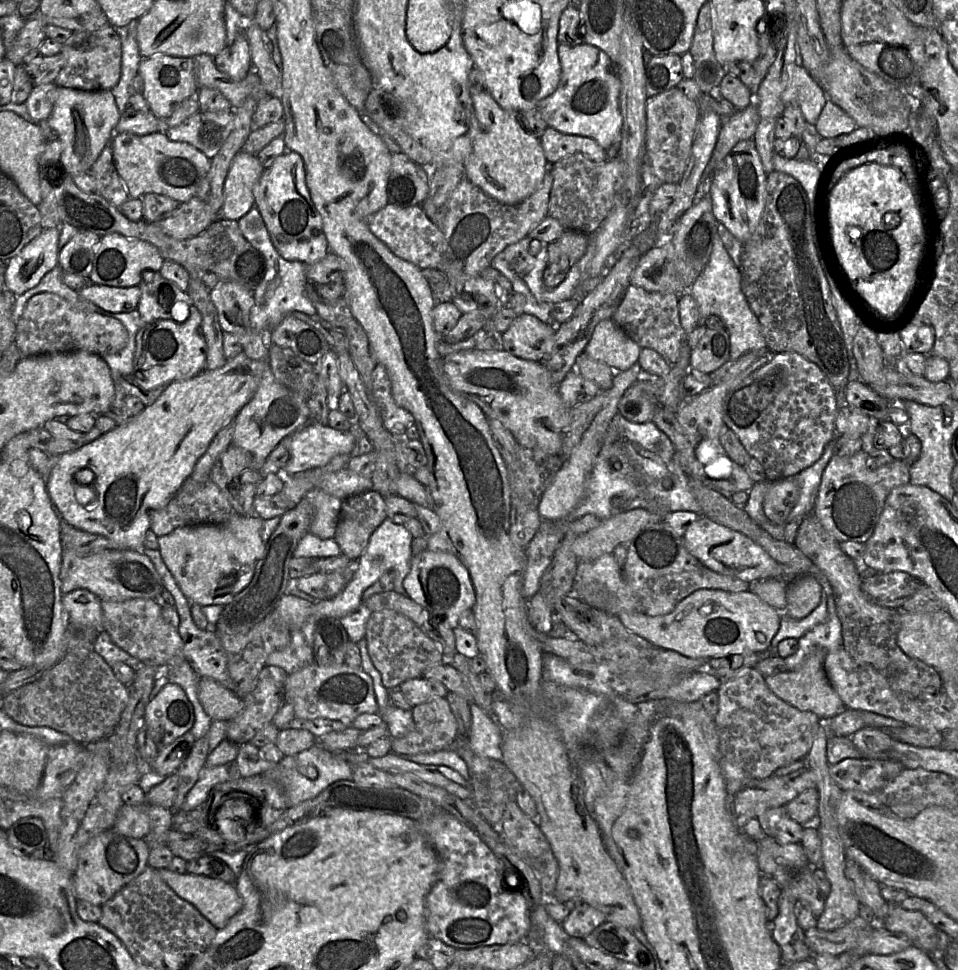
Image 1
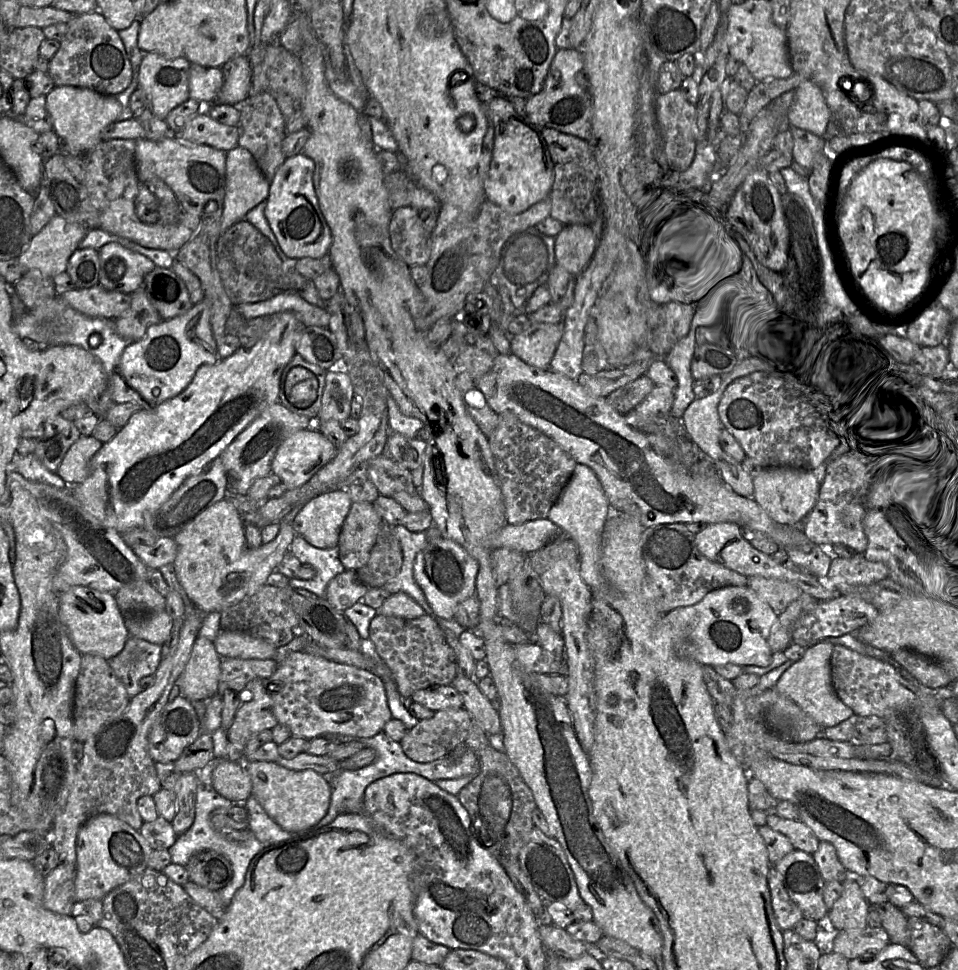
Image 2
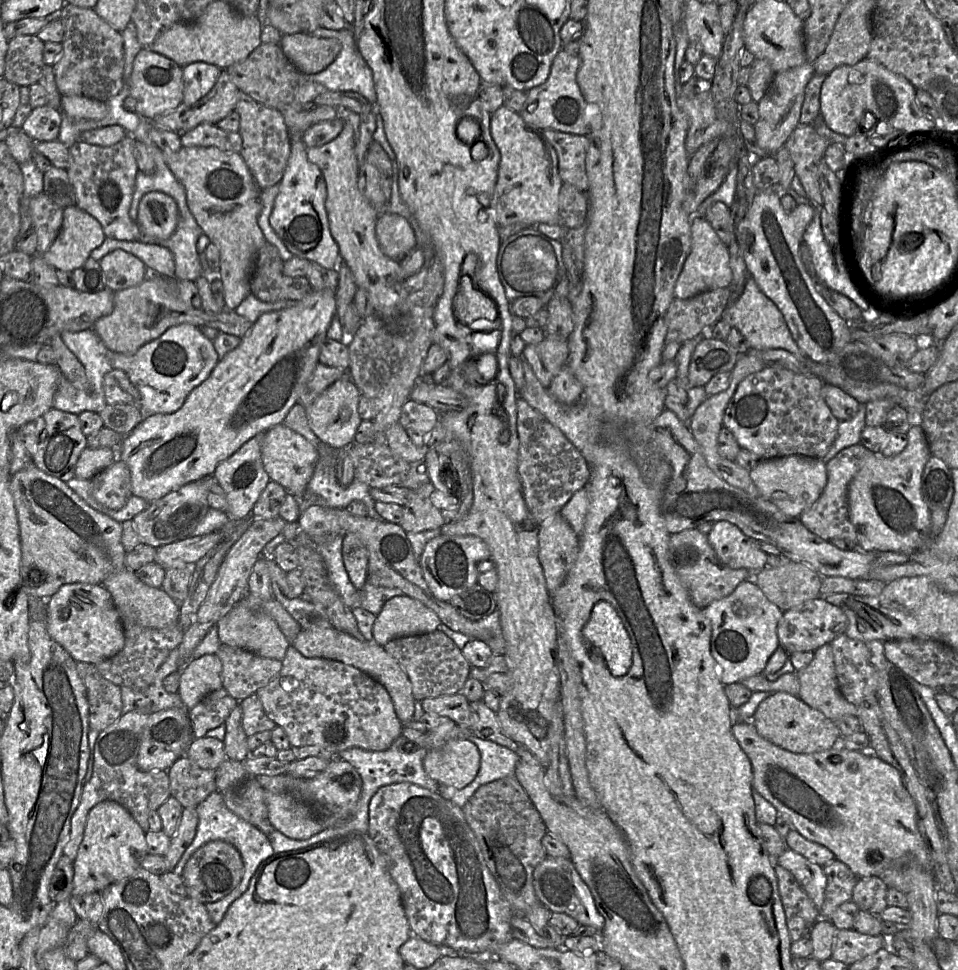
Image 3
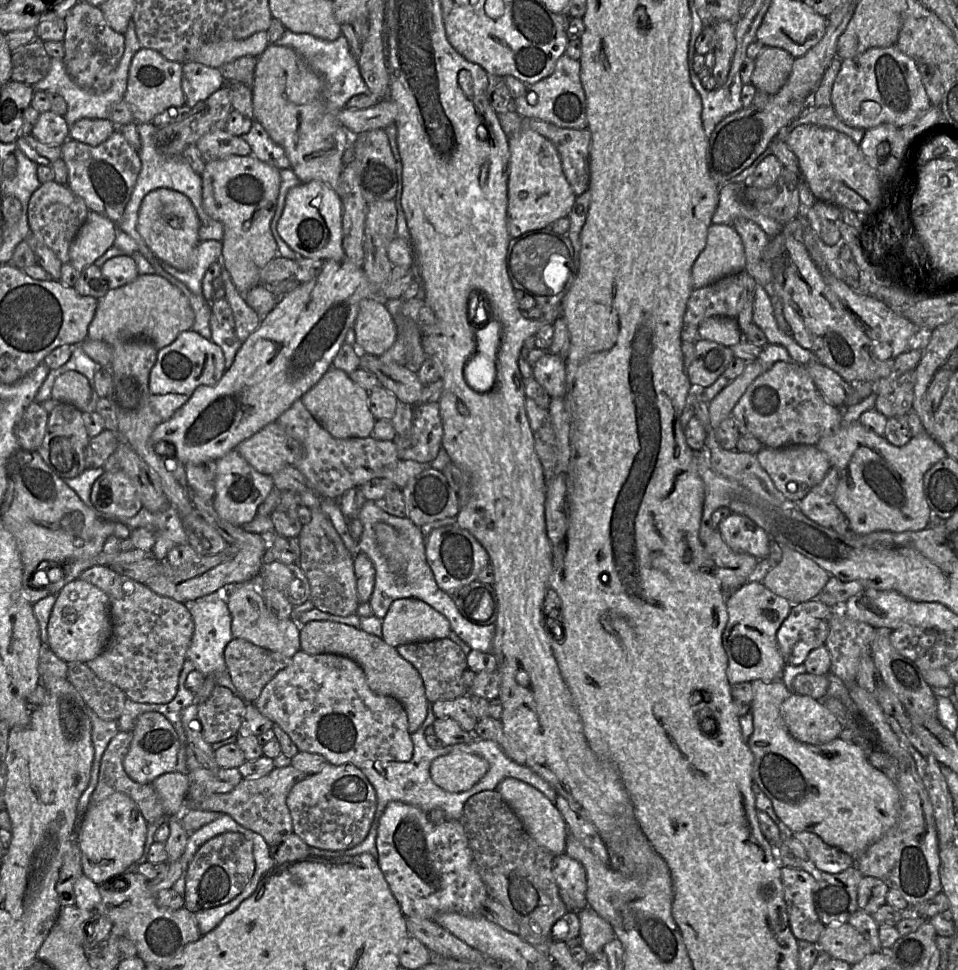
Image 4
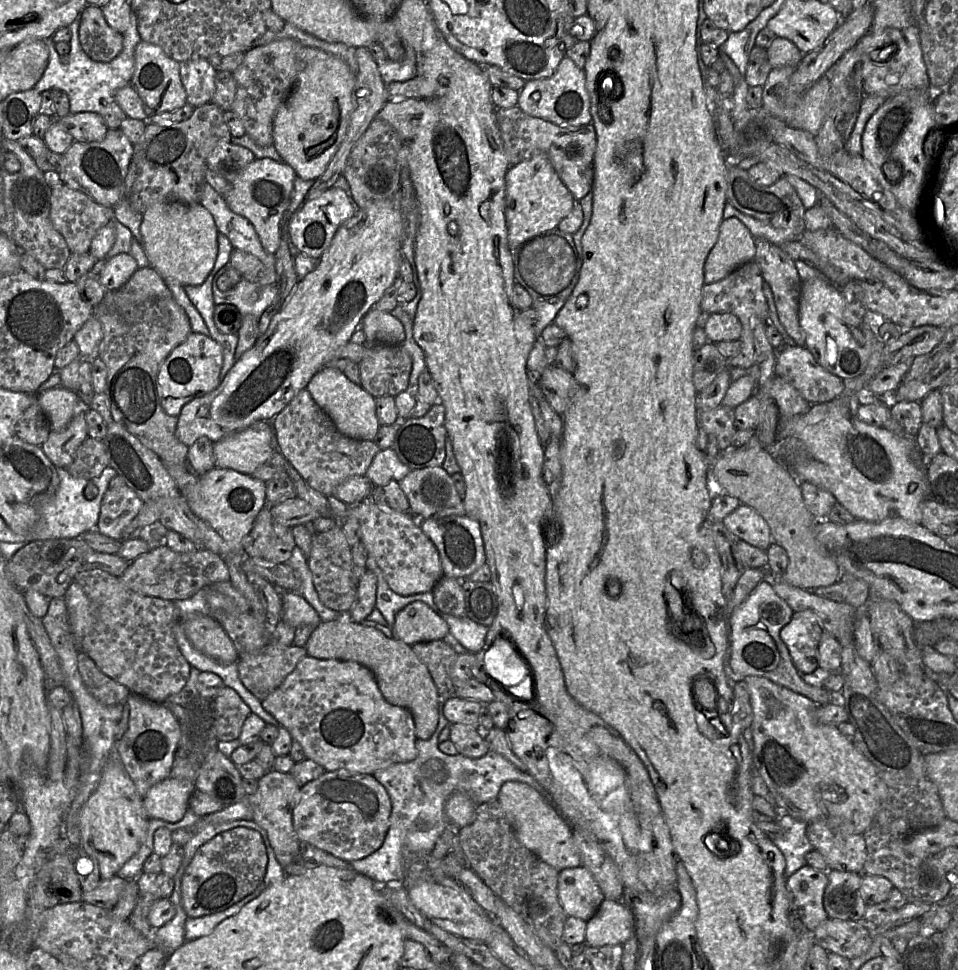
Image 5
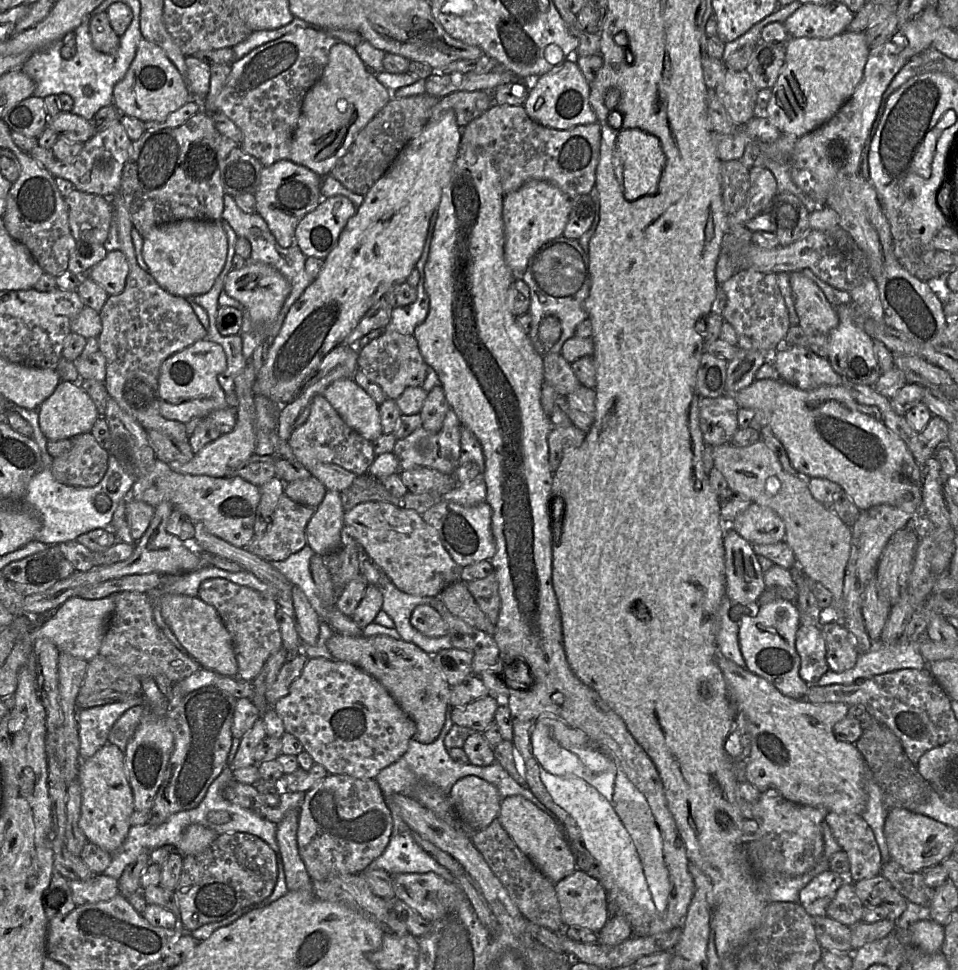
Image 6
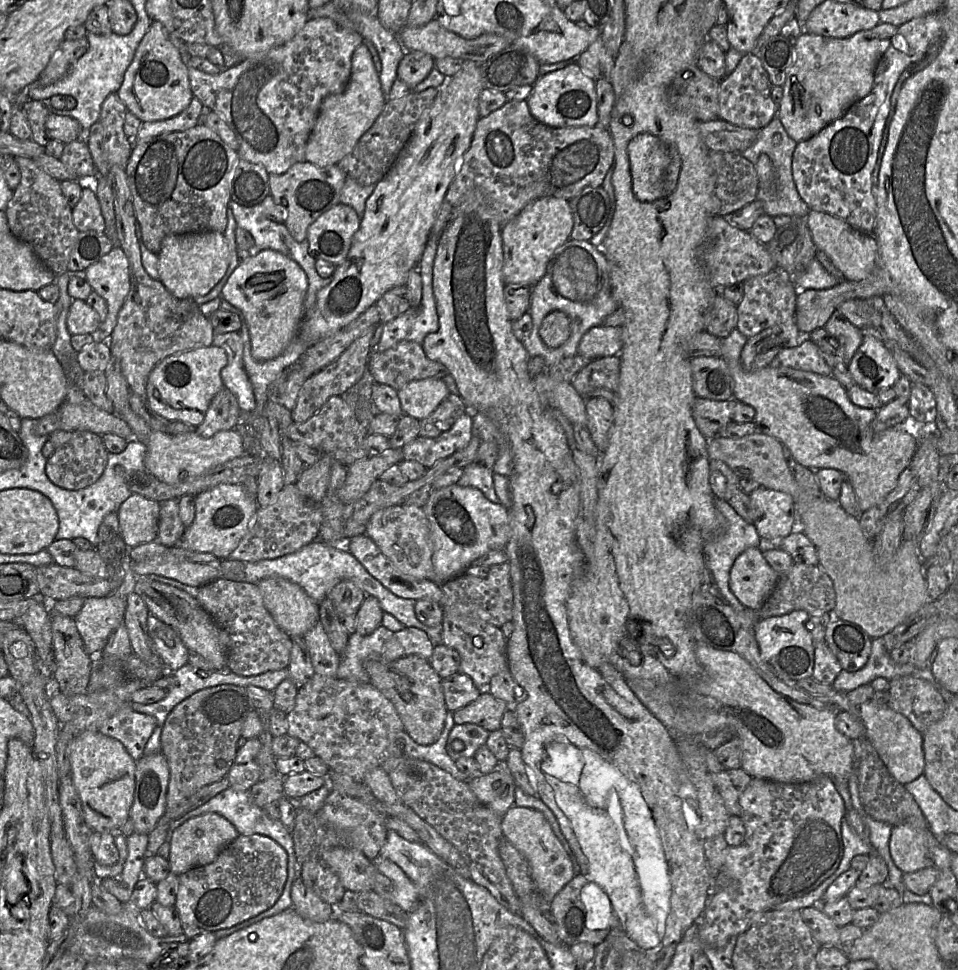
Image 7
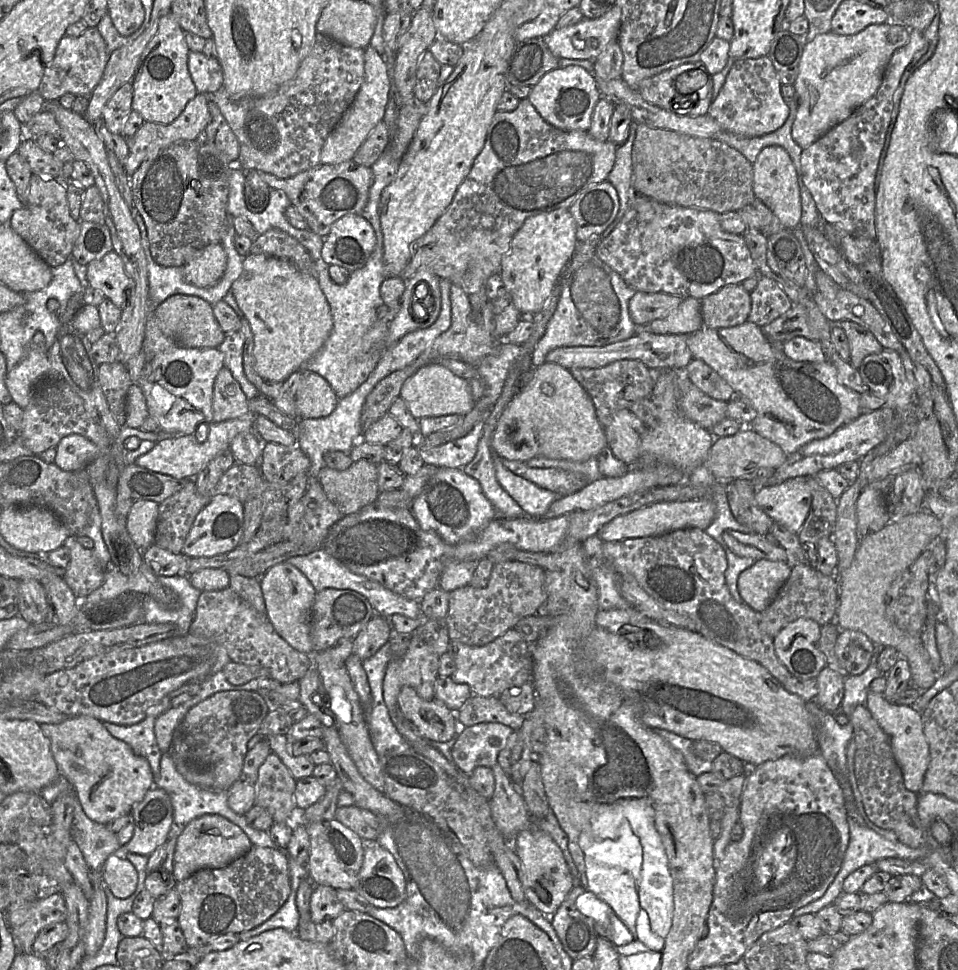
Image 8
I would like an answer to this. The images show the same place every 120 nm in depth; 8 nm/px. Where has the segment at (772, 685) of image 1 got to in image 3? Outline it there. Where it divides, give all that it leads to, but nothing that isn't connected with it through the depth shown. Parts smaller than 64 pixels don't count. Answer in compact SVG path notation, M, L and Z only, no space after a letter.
M830 643L815 650L811 663L795 673L800 683L798 697L810 707L834 722L847 715L858 716L858 707L848 702L839 689Z

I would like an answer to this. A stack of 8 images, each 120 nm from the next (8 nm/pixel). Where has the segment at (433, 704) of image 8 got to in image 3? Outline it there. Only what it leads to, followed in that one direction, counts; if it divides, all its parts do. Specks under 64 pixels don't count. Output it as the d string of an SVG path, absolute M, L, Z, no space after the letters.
M332 627L301 629L292 645L306 658L325 658L340 661L371 676L388 691L397 717L403 726L413 719L416 700L413 696L412 684L399 662L375 641L359 641L351 634Z

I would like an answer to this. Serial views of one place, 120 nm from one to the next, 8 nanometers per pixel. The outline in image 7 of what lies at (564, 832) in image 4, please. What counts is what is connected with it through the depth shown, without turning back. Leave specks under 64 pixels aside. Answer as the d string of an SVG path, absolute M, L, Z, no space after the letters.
M512 806L502 817L501 830L503 837L528 861L532 880L539 893L551 902L572 880L574 868L544 814L532 808Z

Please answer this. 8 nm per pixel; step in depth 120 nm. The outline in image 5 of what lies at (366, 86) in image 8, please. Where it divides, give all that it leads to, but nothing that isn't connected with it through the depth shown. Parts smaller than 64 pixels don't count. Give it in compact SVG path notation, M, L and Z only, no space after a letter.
M304 46L298 59L301 70L273 119L273 146L299 178L315 181L325 172L346 136L357 74L341 58L319 49Z

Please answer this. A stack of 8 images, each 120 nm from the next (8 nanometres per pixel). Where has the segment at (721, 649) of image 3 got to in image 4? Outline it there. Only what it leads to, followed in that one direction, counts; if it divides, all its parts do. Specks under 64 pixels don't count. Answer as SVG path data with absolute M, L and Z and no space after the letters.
M746 582L727 594L728 622L722 636L727 655L727 677L731 685L742 682L781 680L787 665L777 643L777 631L792 604L773 593L762 582Z

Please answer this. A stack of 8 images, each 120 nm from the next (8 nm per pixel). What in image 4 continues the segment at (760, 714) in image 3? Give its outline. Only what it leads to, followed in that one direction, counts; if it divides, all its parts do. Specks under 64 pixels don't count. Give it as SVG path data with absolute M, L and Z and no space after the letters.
M793 693L781 706L789 733L798 741L821 745L839 737L842 724L823 704L810 696Z

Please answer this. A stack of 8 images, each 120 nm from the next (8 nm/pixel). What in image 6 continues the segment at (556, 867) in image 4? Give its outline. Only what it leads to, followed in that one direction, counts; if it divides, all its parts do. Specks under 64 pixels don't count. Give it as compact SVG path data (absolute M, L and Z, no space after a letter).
M581 870L555 884L564 926L579 926L598 933L609 919L608 896L600 881Z

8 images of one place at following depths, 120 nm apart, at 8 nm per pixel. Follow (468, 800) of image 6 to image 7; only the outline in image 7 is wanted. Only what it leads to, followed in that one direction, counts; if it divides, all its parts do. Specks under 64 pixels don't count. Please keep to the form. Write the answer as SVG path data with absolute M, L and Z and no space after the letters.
M500 766L487 775L467 779L467 784L476 798L500 817L512 806L516 806L516 784L505 766Z

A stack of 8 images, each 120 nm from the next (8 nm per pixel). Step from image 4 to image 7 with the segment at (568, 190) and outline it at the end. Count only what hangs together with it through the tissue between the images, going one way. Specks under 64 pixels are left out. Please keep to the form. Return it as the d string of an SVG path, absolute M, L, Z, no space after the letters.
M543 197L528 204L501 229L503 243L503 275L506 284L533 287L545 275L554 251L570 239L573 215L568 200Z

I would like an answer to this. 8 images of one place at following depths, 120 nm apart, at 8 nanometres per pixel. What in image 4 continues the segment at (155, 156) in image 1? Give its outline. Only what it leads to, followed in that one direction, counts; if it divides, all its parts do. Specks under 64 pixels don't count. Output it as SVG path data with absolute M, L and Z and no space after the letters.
M252 155L229 156L206 162L200 176L203 208L223 225L222 267L229 272L237 291L244 295L262 285L260 273L277 254L270 223L276 210L280 171Z

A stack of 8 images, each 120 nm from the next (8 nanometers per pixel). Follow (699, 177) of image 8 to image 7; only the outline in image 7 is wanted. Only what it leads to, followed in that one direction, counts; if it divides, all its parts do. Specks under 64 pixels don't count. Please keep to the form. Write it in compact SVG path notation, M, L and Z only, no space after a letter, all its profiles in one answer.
M708 151L717 214L729 215L757 198L754 165L738 152Z

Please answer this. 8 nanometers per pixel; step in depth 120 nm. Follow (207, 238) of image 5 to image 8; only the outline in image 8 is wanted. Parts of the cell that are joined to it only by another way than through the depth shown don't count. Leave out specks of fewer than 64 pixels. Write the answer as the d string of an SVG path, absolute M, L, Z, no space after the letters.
M221 243L210 244L183 265L183 277L197 287L211 287L219 282L227 266L227 256Z

